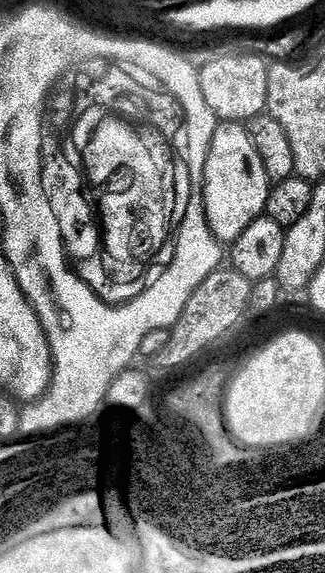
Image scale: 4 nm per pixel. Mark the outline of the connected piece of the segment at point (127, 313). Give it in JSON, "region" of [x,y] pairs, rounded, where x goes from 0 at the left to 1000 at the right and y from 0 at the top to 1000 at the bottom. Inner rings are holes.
{"region":[[[597,346],[597,356],[582,365],[582,380],[569,380],[569,401],[557,401],[557,443],[545,443],[545,464],[532,464],[532,485],[508,485],[468,511],[446,515],[409,541],[329,541],[311,534],[311,525],[286,520],[262,497],[246,490],[225,492],[225,485],[188,485],[163,506],[160,520],[175,527],[123,527],[114,513],[98,513],[89,525],[102,529],[102,539],[126,553],[126,571],[138,574],[138,585],[151,595],[151,606],[163,616],[163,663],[151,679],[111,702],[80,707],[58,723],[58,750],[77,759],[151,757],[160,750],[188,750],[197,743],[225,743],[234,736],[262,736],[274,728],[295,724],[302,712],[329,700],[335,674],[391,644],[412,637],[409,623],[422,609],[446,597],[455,583],[480,576],[517,578],[551,558],[591,513],[615,501],[643,482],[683,469],[680,457],[683,424],[668,421],[649,398],[637,370],[631,368],[631,346]]]}

